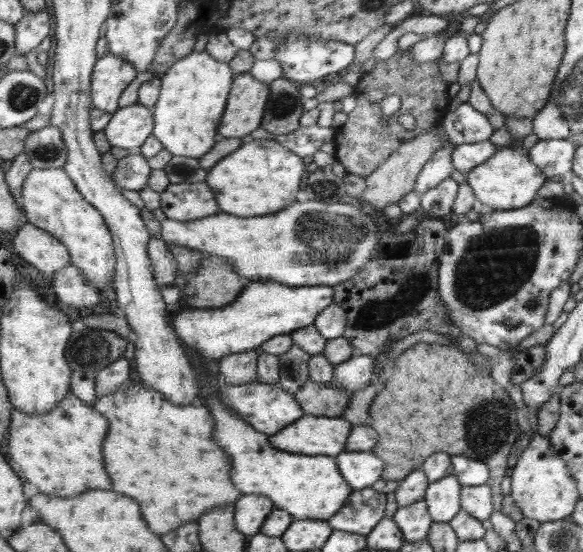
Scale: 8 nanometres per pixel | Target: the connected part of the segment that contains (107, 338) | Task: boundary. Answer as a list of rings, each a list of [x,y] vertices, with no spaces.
[[[77,320],[74,325],[74,336],[70,337],[66,346],[66,358],[75,371],[91,370],[95,373],[113,364],[124,356],[128,339],[117,333],[87,327],[83,321]]]

